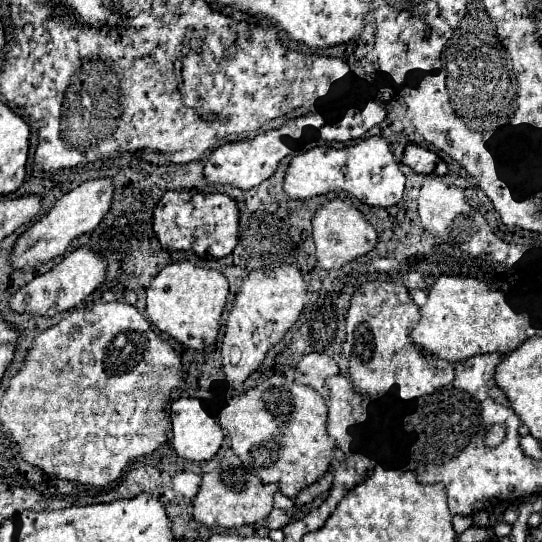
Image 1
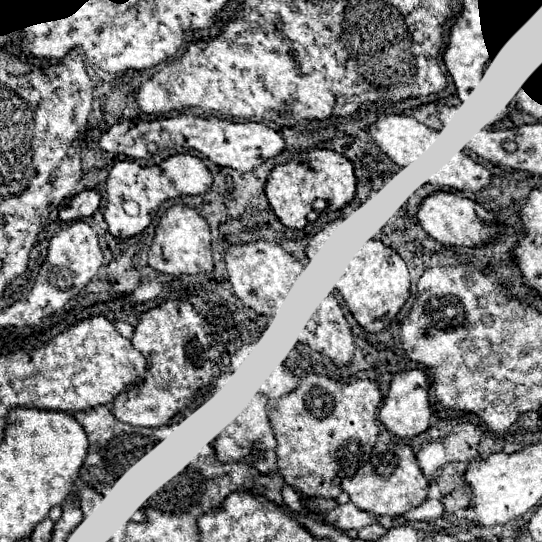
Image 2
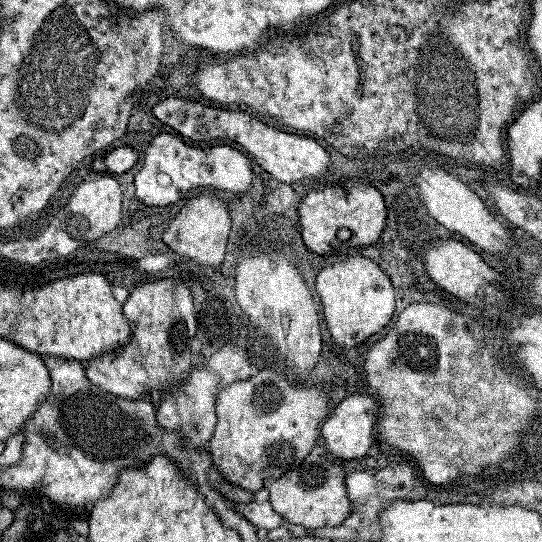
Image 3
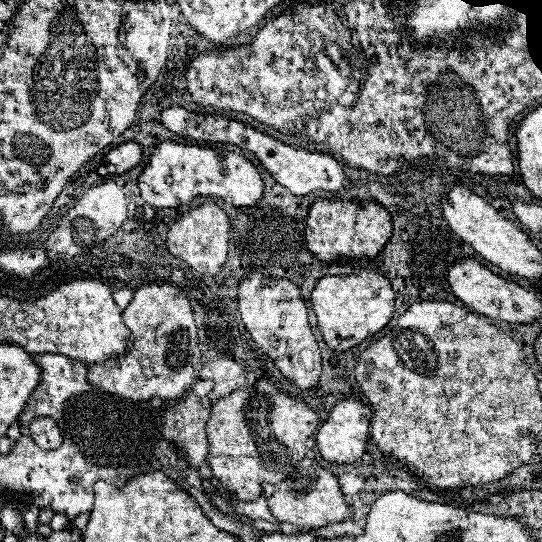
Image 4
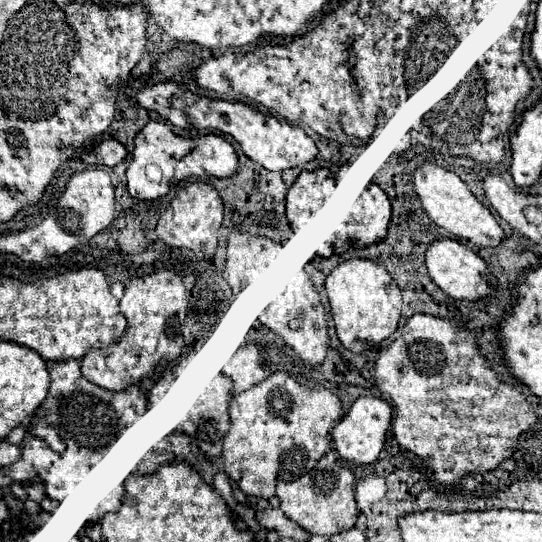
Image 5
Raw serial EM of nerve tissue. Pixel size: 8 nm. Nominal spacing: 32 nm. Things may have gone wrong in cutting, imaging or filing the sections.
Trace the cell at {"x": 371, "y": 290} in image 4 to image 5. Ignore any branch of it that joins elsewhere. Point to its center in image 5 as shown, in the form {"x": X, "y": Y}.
{"x": 365, "y": 301}

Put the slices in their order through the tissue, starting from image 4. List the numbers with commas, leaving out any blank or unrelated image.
4, 1, 3, 2, 5

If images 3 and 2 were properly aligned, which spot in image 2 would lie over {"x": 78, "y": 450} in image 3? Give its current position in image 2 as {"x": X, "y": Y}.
{"x": 152, "y": 511}

